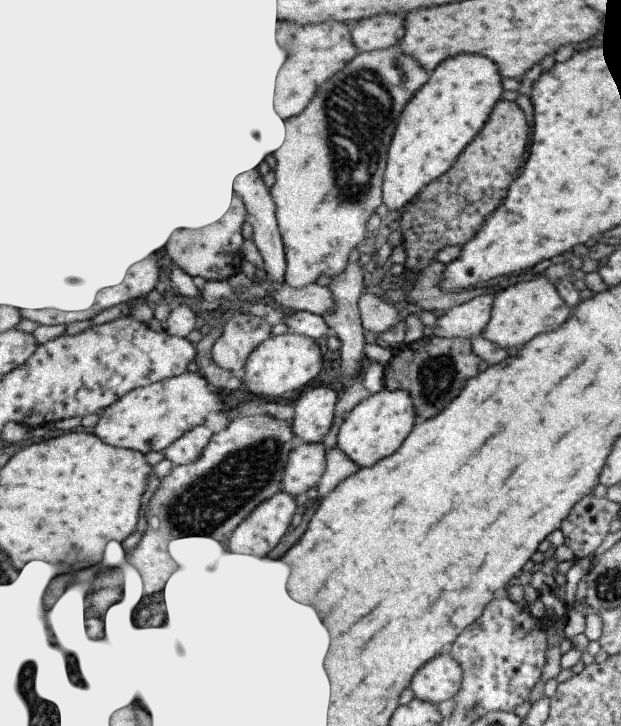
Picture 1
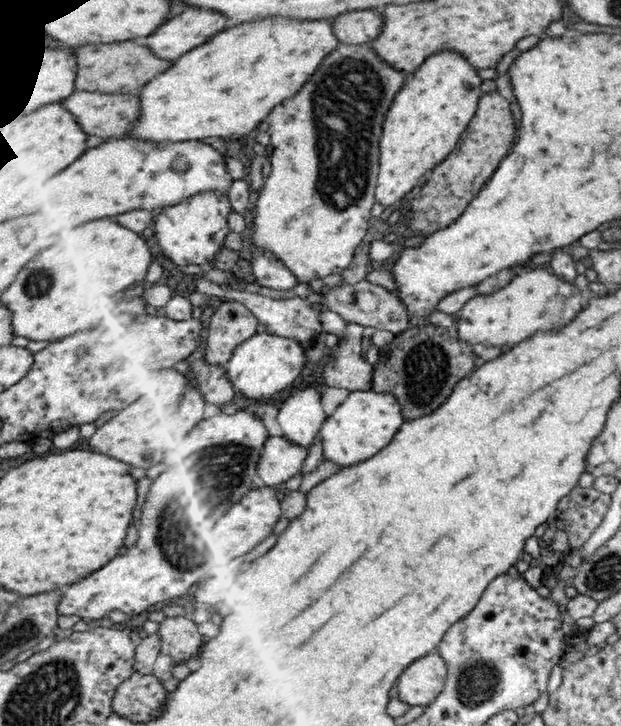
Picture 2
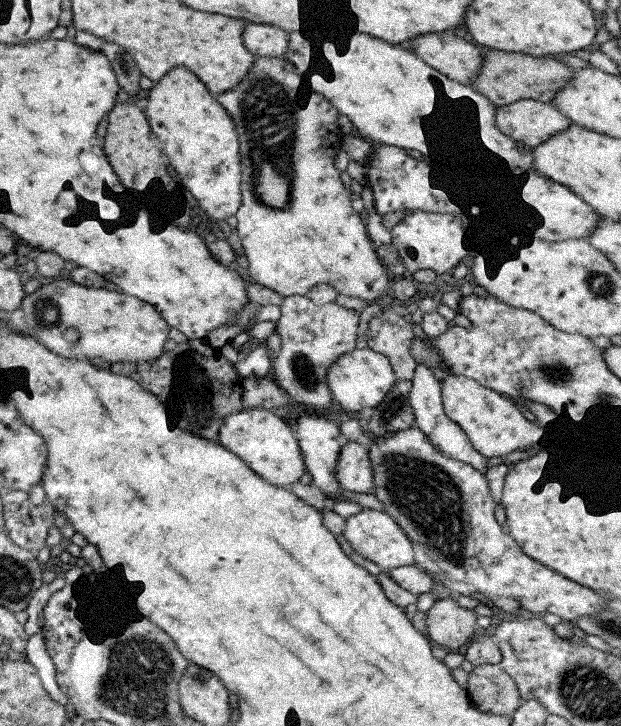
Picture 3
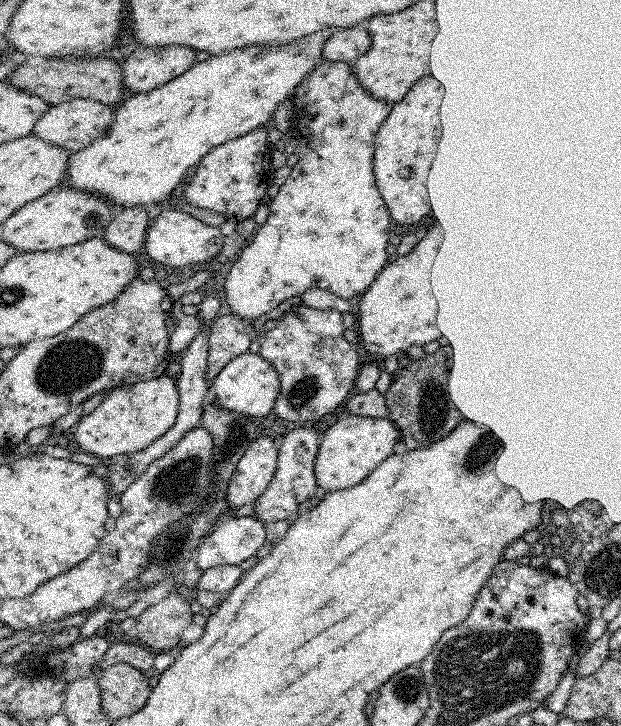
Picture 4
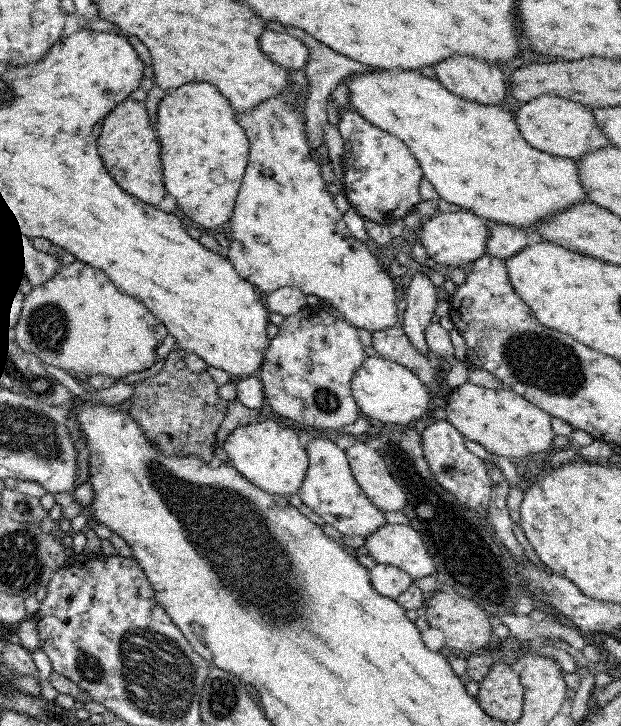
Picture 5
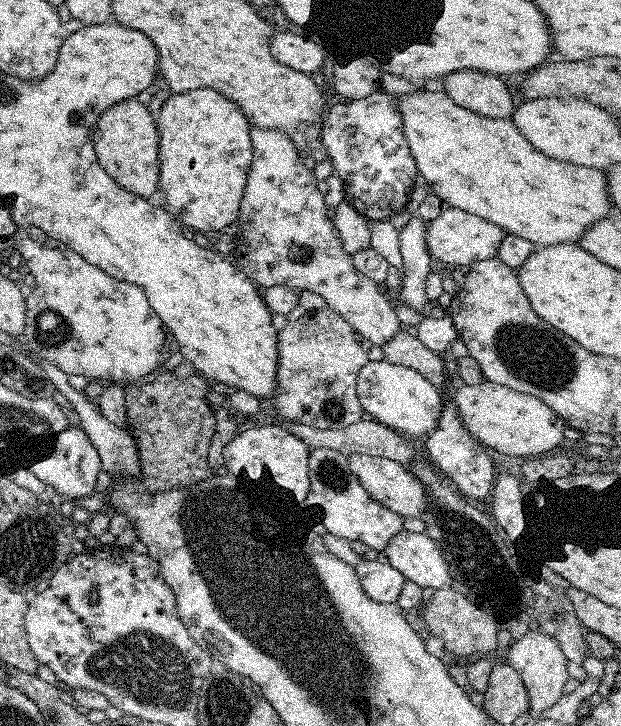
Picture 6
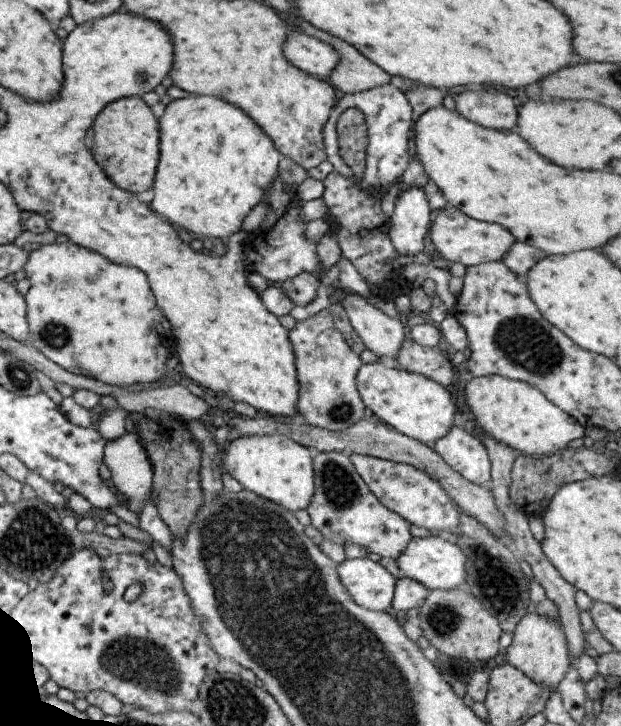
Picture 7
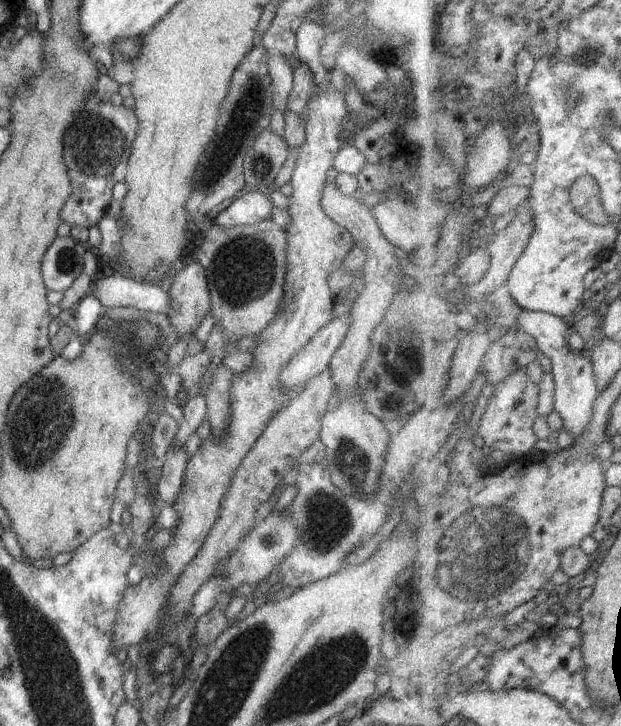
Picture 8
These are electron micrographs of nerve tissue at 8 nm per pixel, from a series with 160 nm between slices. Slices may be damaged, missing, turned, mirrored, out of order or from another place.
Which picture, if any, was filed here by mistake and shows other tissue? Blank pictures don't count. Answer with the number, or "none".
8

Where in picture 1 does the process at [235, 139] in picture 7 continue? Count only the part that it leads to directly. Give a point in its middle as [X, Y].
[455, 106]

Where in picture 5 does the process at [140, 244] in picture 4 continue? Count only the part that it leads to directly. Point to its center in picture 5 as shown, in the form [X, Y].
[502, 241]

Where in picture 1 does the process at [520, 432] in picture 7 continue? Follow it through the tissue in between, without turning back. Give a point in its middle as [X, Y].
[151, 419]

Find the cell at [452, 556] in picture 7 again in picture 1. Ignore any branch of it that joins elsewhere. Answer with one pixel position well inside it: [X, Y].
[263, 530]

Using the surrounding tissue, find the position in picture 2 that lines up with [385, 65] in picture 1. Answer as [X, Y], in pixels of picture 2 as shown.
[380, 55]

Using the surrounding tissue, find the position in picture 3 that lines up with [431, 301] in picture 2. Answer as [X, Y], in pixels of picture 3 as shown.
[184, 311]

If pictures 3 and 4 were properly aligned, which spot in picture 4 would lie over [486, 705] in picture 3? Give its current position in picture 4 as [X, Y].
[134, 705]

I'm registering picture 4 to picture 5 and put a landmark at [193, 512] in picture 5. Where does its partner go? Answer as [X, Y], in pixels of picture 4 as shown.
[427, 512]

